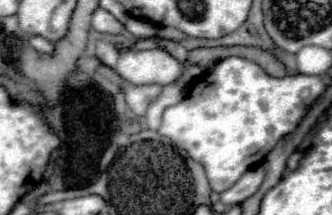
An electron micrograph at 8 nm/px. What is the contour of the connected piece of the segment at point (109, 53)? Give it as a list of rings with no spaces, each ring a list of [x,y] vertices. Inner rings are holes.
[[[99,40],[97,42],[97,56],[99,56],[99,60],[103,62],[103,64],[107,64],[107,66],[115,66],[115,60],[119,58],[119,52],[115,52],[115,46],[111,46],[109,42],[105,42],[105,40]]]

